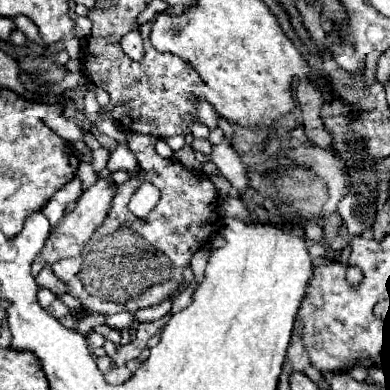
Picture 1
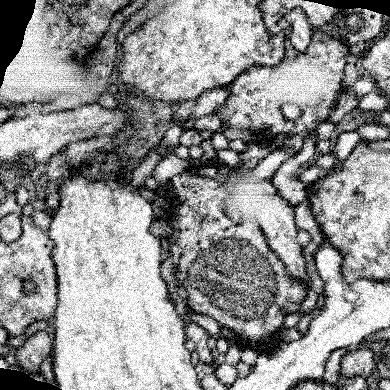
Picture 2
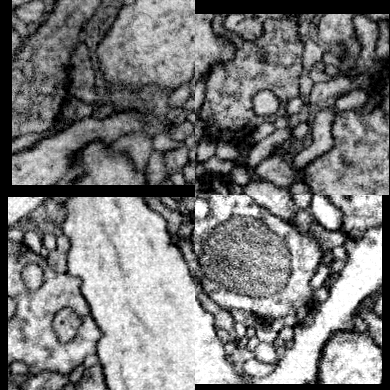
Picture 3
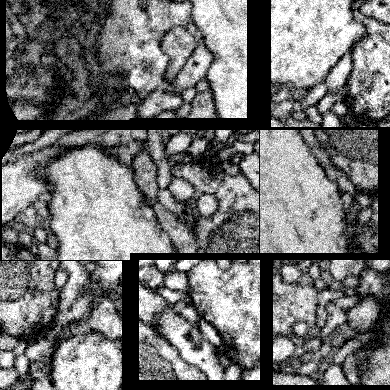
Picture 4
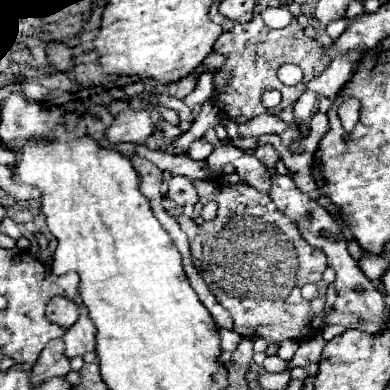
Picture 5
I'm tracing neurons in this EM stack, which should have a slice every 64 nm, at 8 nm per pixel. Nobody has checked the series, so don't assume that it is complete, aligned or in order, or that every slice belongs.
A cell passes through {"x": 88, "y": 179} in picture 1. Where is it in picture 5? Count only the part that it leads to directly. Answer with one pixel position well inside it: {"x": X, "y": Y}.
{"x": 270, "y": 158}

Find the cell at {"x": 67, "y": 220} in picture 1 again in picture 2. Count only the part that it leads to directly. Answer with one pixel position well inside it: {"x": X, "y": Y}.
{"x": 276, "y": 218}

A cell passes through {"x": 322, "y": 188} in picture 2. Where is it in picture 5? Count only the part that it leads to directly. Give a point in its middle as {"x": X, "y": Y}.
{"x": 366, "y": 175}

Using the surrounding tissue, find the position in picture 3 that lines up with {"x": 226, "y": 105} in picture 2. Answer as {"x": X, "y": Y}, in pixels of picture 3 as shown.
{"x": 199, "y": 113}

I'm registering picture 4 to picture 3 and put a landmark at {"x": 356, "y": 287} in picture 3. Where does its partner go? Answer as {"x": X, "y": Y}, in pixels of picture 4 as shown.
{"x": 96, "y": 293}

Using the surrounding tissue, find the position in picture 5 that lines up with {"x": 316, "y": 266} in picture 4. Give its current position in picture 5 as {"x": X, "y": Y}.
{"x": 304, "y": 11}

